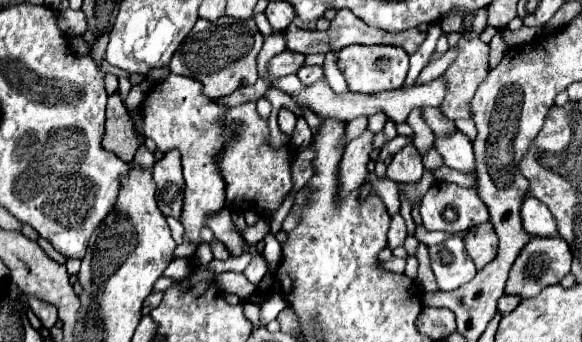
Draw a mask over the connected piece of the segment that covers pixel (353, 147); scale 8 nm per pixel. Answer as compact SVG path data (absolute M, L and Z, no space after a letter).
M364 132L362 136L354 138L342 154L342 160L338 164L338 190L340 190L340 200L354 192L358 186L366 182L368 174L368 160L372 152L372 132Z

